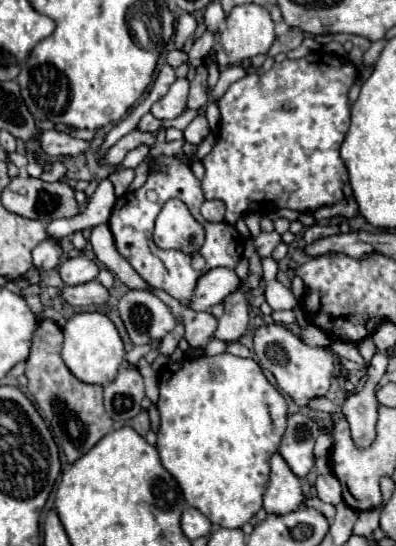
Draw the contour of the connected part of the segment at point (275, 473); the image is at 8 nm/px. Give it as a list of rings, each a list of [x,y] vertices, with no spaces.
[[[275,452],[269,462],[271,462],[271,480],[263,498],[265,512],[277,516],[295,512],[305,502],[299,478],[291,472],[281,454]]]

